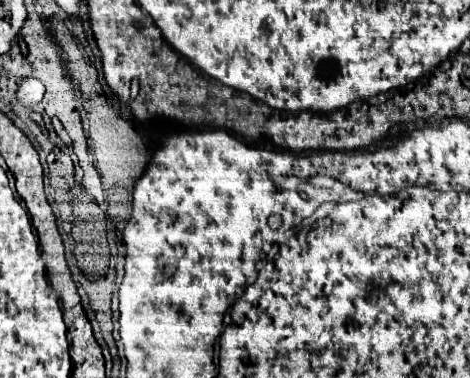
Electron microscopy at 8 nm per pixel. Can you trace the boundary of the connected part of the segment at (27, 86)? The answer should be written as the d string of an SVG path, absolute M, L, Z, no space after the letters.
M26 78L18 84L18 102L26 108L32 108L34 104L38 104L44 98L44 84L36 78Z

